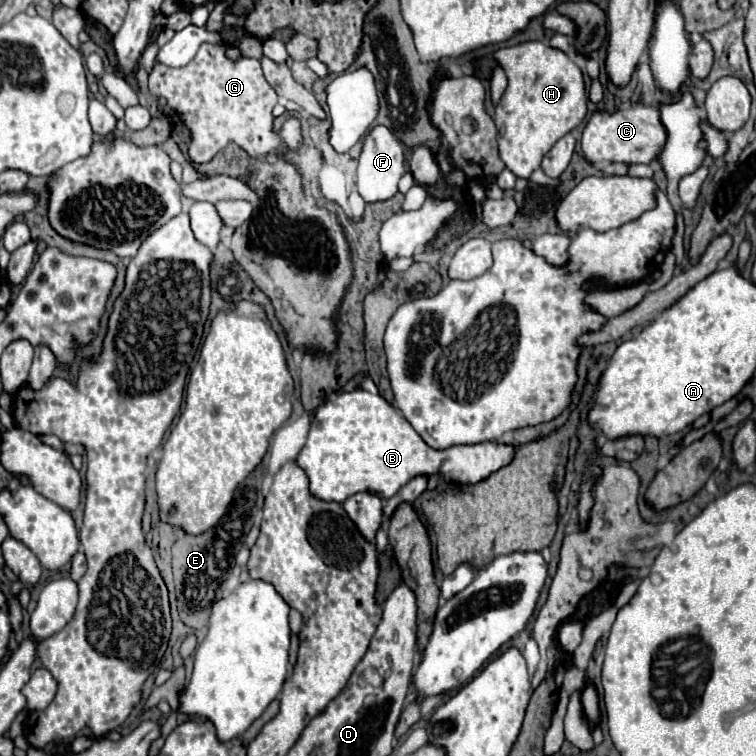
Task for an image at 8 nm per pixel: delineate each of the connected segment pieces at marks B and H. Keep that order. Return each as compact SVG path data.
M352 390L318 406L310 424L308 440L296 456L296 464L308 474L312 496L324 502L344 502L358 492L392 498L400 486L418 474L442 474L448 480L476 484L500 466L510 464L512 456L514 448L498 442L434 450L380 394Z
M538 40L500 48L494 56L508 76L508 88L494 114L500 158L512 174L528 180L554 142L586 118L584 76L562 50Z

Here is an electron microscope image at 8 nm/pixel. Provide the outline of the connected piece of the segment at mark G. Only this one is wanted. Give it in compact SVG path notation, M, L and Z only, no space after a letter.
M202 44L190 66L170 68L154 66L148 74L148 90L156 98L166 98L186 128L190 130L188 156L194 164L206 164L226 142L236 142L250 156L266 156L268 152L296 150L302 144L300 128L282 128L280 134L272 128L272 108L278 102L276 90L266 82L260 60L240 56L230 60L224 44Z

